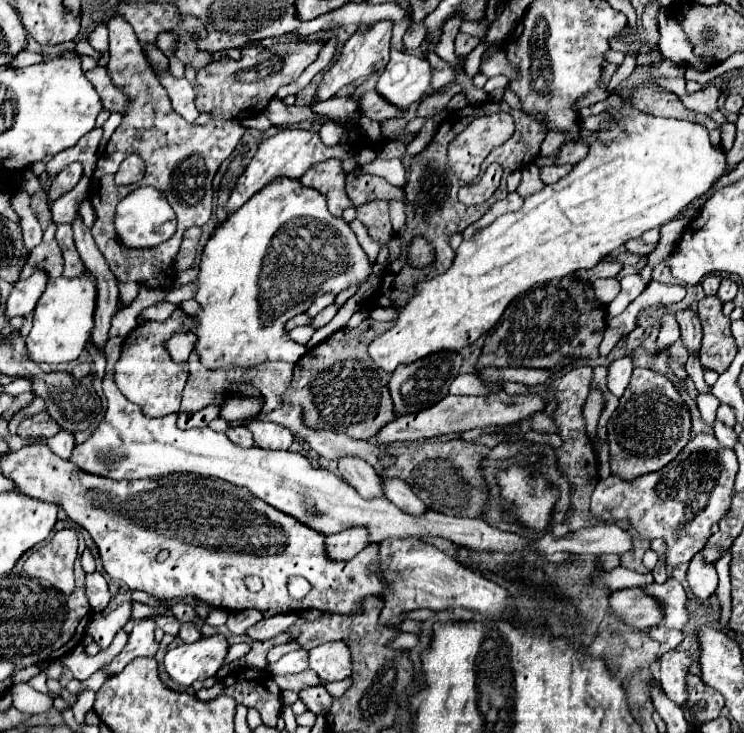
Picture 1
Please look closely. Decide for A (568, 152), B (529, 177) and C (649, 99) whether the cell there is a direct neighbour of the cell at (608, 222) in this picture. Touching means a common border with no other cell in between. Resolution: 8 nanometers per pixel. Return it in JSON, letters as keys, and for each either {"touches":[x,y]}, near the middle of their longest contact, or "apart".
{"A":{"touches":[583,158]},"B":{"touches":[535,192]},"C":{"touches":[686,120]}}

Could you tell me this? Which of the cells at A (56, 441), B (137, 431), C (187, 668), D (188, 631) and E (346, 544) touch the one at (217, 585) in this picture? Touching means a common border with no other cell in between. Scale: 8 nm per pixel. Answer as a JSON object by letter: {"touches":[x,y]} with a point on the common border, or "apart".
{"A":{"touches":[54,452]},"B":{"touches":[203,477]},"C":"apart","D":"apart","E":{"touches":[339,560]}}

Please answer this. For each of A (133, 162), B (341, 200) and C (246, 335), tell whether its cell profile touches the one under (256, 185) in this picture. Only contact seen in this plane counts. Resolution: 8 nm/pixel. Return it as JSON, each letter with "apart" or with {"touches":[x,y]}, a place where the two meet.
{"A":"apart","B":{"touches":[319,162]},"C":{"touches":[261,190]}}

